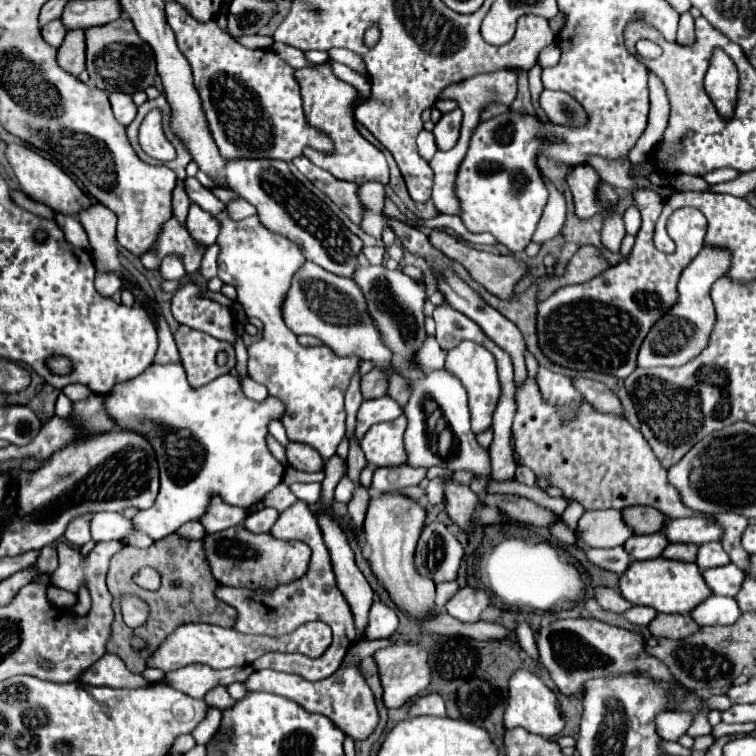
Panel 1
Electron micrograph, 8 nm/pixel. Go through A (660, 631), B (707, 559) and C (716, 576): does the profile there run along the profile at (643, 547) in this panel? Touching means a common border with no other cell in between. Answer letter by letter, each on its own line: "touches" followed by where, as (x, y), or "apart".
A: apart
B: apart
C: apart

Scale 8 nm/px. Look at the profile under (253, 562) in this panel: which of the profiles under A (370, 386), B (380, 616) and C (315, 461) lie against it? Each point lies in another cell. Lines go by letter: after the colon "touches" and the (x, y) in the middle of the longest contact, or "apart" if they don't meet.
A: apart
B: apart
C: apart

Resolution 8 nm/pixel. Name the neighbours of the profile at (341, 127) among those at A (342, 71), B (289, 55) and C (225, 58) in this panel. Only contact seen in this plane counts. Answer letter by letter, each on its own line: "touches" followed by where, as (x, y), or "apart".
A: touches (343, 81)
B: touches (302, 67)
C: touches (311, 123)

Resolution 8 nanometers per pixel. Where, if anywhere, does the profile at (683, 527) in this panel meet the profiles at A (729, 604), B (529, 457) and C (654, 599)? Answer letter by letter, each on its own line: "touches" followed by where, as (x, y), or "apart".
A: apart
B: touches (701, 517)
C: apart

